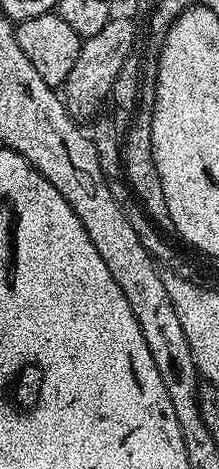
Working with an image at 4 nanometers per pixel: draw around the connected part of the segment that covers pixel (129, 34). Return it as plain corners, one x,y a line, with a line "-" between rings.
118,17
110,18
108,25
104,25
104,29
100,29
100,33
96,33
95,36
83,38
82,48
76,57
76,65
72,65
72,73
68,73
66,82
60,88
62,101
66,104
66,112
71,119
93,120
102,111
100,110
102,102
107,102
117,74
124,66
124,61
135,54
134,42
137,39
133,21
118,19

